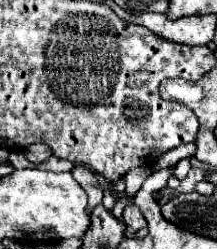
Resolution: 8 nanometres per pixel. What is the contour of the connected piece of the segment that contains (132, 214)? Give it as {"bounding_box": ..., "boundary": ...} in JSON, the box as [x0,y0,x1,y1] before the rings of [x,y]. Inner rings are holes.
{"bounding_box":[123,203,147,231],"boundary":[[[129,203],[129,205],[123,209],[123,219],[125,219],[127,227],[131,227],[133,231],[139,231],[139,229],[143,229],[143,227],[147,225],[147,221],[145,221],[145,217],[141,215],[139,207],[133,205],[133,203]]]}

